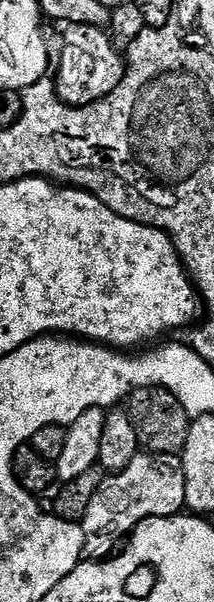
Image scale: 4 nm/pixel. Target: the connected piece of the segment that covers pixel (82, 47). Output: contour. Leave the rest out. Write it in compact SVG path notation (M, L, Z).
M76 23L65 28L61 36L63 53L56 59L56 80L58 96L67 106L91 106L93 102L108 100L116 85L120 85L126 72L124 55L114 48L106 33L103 28L89 27L87 23Z

